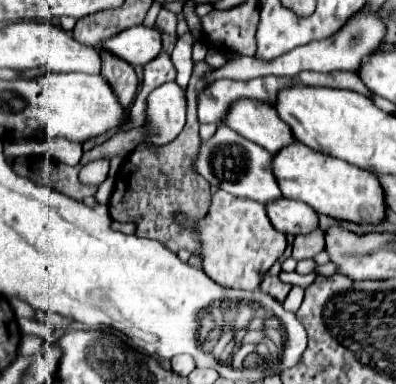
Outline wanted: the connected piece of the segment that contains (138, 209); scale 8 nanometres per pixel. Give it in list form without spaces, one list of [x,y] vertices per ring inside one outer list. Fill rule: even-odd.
[[[204,61],[194,65],[194,73],[190,79],[190,85],[186,89],[188,105],[186,105],[186,125],[180,131],[180,135],[164,147],[138,147],[134,149],[126,159],[124,165],[120,167],[116,175],[116,185],[114,193],[110,197],[110,215],[116,221],[122,223],[134,223],[136,225],[136,235],[160,241],[166,249],[178,253],[180,249],[190,251],[192,255],[200,253],[200,241],[194,235],[194,231],[188,231],[186,227],[178,227],[174,221],[176,211],[186,213],[192,221],[202,219],[208,213],[210,207],[210,185],[206,179],[196,175],[192,171],[192,161],[196,159],[198,145],[201,143],[198,135],[198,117],[196,117],[196,99],[198,91],[206,87],[202,81],[202,73],[212,71]]]

